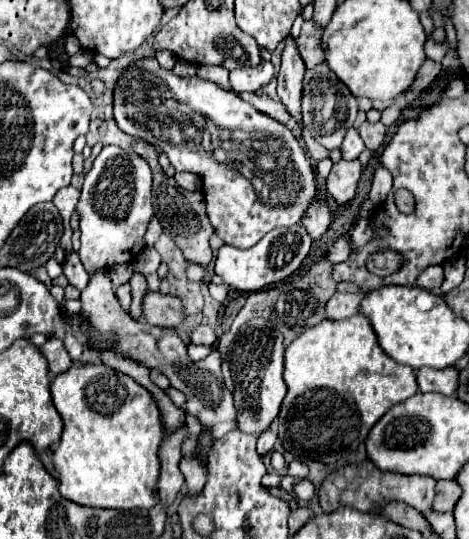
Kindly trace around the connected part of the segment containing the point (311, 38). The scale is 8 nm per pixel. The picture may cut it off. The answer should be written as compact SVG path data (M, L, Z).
M310 18L308 22L304 22L302 32L300 32L298 40L296 40L300 56L302 56L302 60L304 60L308 70L312 70L314 66L324 62L322 34L324 34L324 28L316 28L316 22Z

